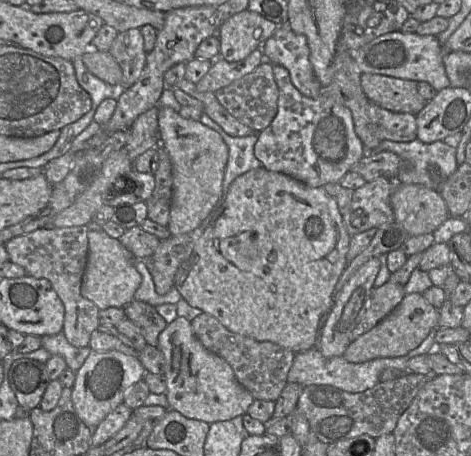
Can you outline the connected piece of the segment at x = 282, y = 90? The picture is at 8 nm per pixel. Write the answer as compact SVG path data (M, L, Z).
M273 65L273 75L278 87L278 111L271 124L257 133L254 156L266 170L284 174L311 188L339 183L367 153L355 133L351 111L324 94L316 99L302 95L283 66Z

